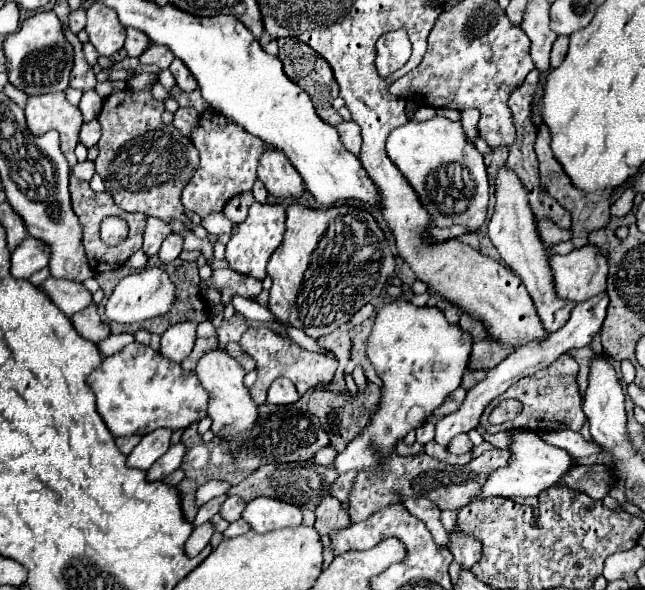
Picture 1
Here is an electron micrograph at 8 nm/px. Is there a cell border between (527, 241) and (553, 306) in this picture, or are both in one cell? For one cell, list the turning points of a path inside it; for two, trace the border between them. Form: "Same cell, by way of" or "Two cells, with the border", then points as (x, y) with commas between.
Same cell, by way of (549, 295)

